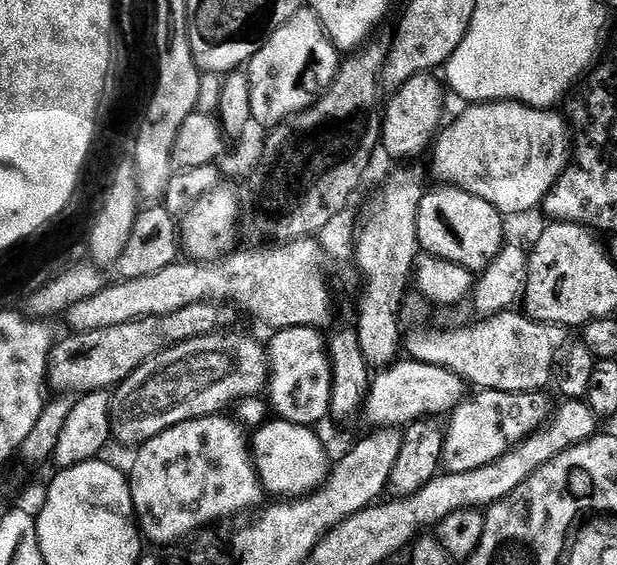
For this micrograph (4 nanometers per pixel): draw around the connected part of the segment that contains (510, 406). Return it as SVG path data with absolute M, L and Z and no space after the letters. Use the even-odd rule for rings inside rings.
M487 389L466 396L461 404L448 414L449 426L443 429L444 445L440 464L450 473L467 472L483 467L489 461L511 449L514 443L522 442L528 435L542 428L550 416L551 405L544 392L504 393Z

